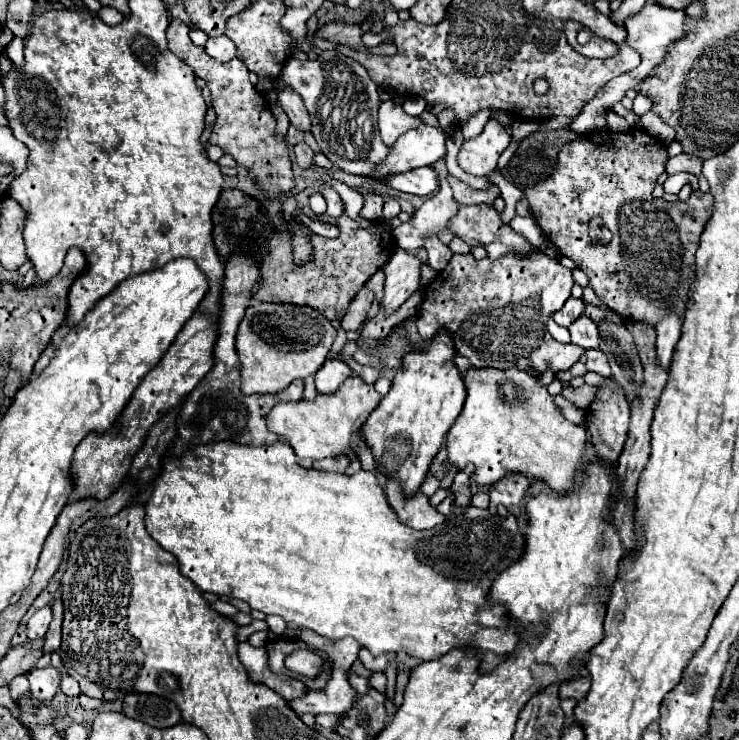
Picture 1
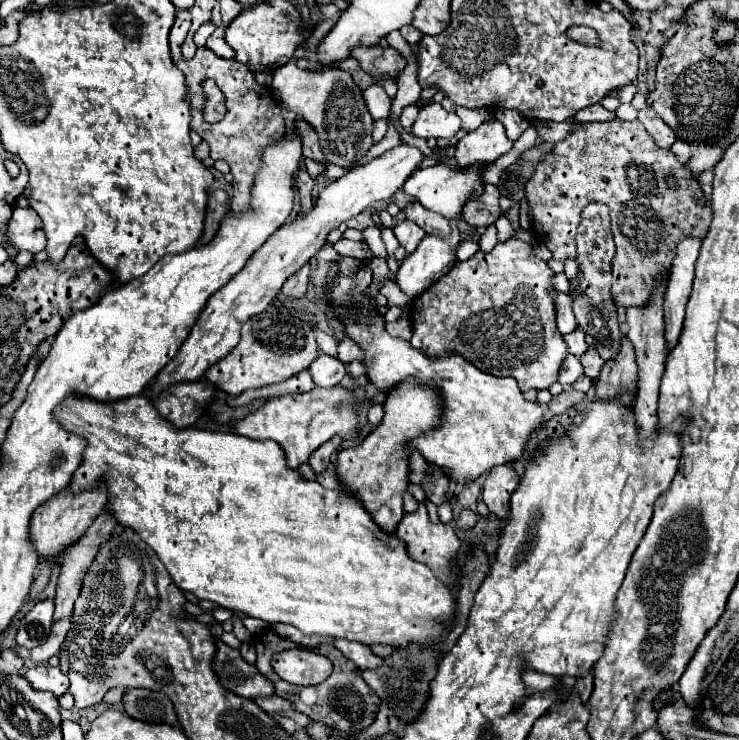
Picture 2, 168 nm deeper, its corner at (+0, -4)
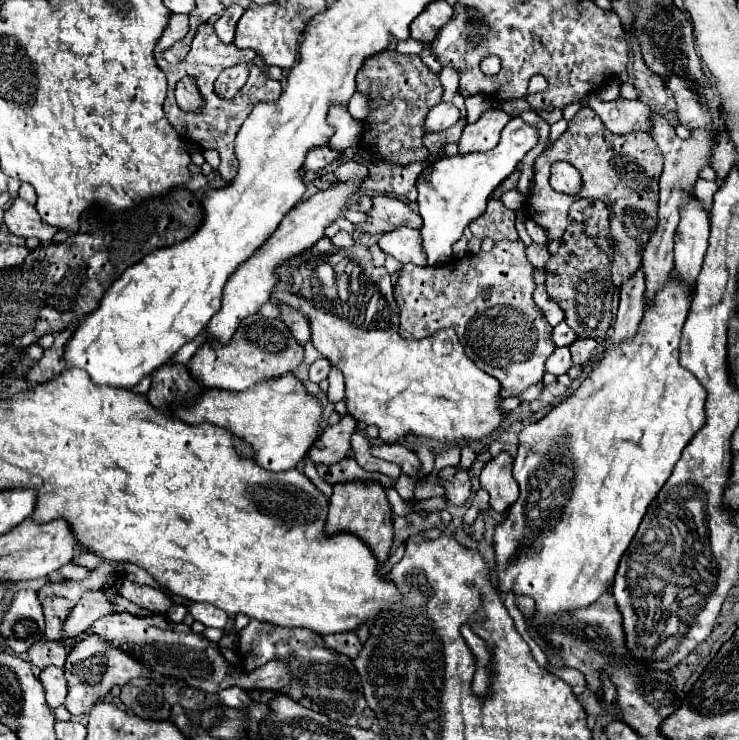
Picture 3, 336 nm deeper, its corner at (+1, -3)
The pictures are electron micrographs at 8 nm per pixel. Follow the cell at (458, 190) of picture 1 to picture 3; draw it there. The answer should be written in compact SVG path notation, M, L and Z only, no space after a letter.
M490 200L488 208L482 216L470 222L470 232L476 238L492 238L494 242L500 240L518 240L518 232L514 228L516 214L508 210L500 200Z

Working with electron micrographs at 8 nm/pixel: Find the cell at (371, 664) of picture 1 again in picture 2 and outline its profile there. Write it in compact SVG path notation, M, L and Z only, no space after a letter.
M337 639L335 641L335 647L339 651L343 651L343 655L347 659L351 659L353 663L357 663L357 667L361 667L363 671L365 669L377 669L381 665L381 657L377 657L371 647L363 645L363 643L357 643L357 641L349 641L349 639Z

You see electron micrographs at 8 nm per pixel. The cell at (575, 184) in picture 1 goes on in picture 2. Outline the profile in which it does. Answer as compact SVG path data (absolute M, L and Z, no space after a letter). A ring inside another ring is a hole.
M613 119L613 121L605 121L605 123L581 123L581 127L577 127L573 131L573 135L569 135L565 141L557 143L553 147L553 151L539 163L535 175L529 179L527 187L525 187L525 199L529 201L529 207L531 207L531 215L533 215L533 225L531 225L531 231L533 235L537 237L539 243L543 243L551 253L553 253L553 259L559 259L559 261L567 261L567 259L575 259L577 261L577 249L575 249L575 235L577 235L577 227L579 227L579 221L581 221L581 211L589 205L589 203L605 203L609 207L609 215L611 215L611 231L613 231L613 239L615 239L615 247L617 247L617 253L613 257L613 285L611 285L611 295L613 295L613 301L619 303L621 307L629 309L629 307L643 307L649 303L651 295L653 295L653 289L669 275L671 271L671 263L677 255L675 247L681 239L703 239L709 231L709 223L711 223L711 203L703 203L705 199L705 193L701 189L701 185L691 177L691 173L677 161L677 157L669 151L669 149L661 149L657 147L657 143L651 139L651 135L645 131L645 127L639 123L639 121L621 121L621 119ZM667 175L675 175L679 179L679 187L677 189L669 189L665 185L665 177Z

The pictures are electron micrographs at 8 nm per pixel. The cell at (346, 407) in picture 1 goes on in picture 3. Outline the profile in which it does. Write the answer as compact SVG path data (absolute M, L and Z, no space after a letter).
M292 374L260 382L258 386L252 386L244 392L204 388L194 404L182 406L178 410L172 408L170 414L186 424L210 422L226 428L232 436L240 438L252 448L254 462L258 466L272 472L296 468L296 464L306 456L308 448L318 438L318 424L322 420L320 402L314 396L306 394L300 380L296 380Z

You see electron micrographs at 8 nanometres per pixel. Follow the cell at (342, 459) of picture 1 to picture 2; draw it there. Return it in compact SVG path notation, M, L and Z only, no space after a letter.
M339 436L332 437L323 447L319 447L319 451L315 451L315 455L311 455L309 465L311 465L311 469L315 471L315 475L323 473L323 471L329 467L331 455L340 449L343 441Z

